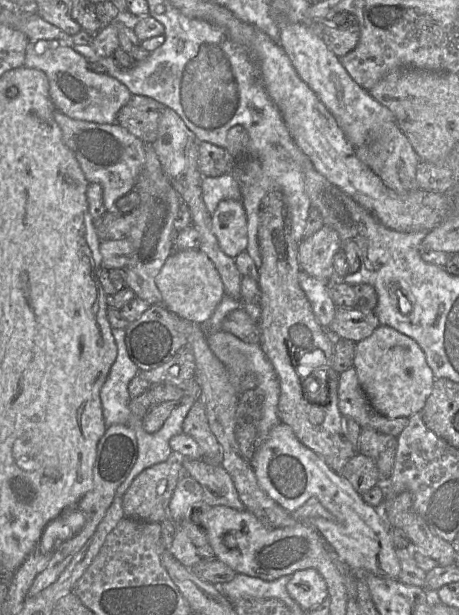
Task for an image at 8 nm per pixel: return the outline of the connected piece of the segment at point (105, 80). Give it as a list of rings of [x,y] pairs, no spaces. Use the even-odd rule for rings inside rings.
[[[56,40],[29,42],[24,66],[44,72],[49,82],[49,94],[55,108],[75,120],[112,124],[120,109],[132,94],[128,88],[109,74],[98,74],[88,68],[89,61],[73,48]]]

